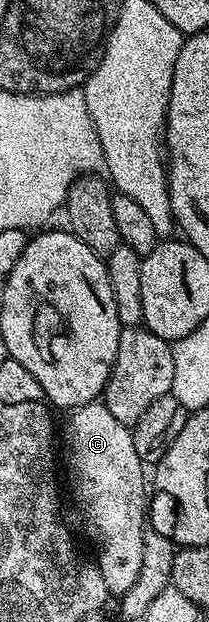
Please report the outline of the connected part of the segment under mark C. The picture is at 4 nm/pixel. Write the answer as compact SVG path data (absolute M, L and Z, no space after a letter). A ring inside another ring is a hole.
M103 402L84 404L68 420L68 480L72 483L72 504L80 511L84 532L96 547L94 563L100 568L109 593L119 598L138 578L142 566L142 538L146 527L146 466L134 450L132 428L118 422Z

